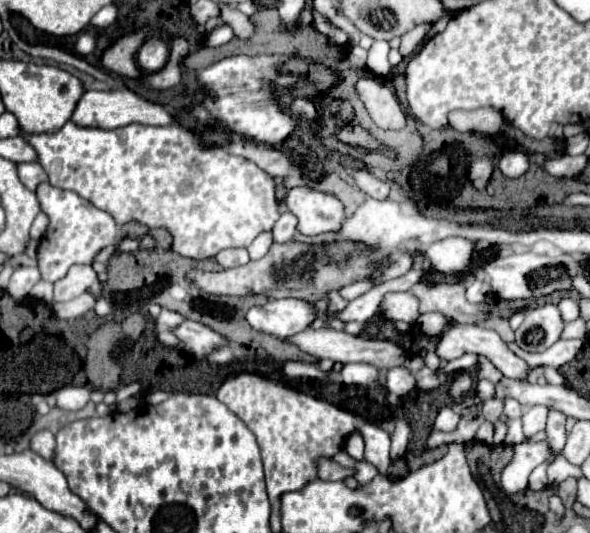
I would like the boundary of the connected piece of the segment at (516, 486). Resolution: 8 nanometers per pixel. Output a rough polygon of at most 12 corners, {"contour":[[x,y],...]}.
{"contour":[[549,442],[515,444],[501,474],[507,494],[527,488],[527,478],[549,462]]}

